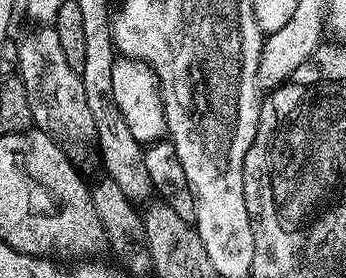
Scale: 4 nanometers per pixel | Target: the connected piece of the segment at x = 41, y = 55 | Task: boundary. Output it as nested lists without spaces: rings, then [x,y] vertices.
[[[40,26],[27,34],[18,44],[18,72],[28,90],[28,106],[32,106],[34,128],[47,132],[58,144],[68,149],[69,157],[75,165],[82,166],[86,160],[86,151],[91,151],[97,141],[96,126],[92,122],[92,110],[88,110],[88,98],[84,95],[84,82],[79,69],[68,66],[64,50],[60,47],[60,34],[52,26]]]

